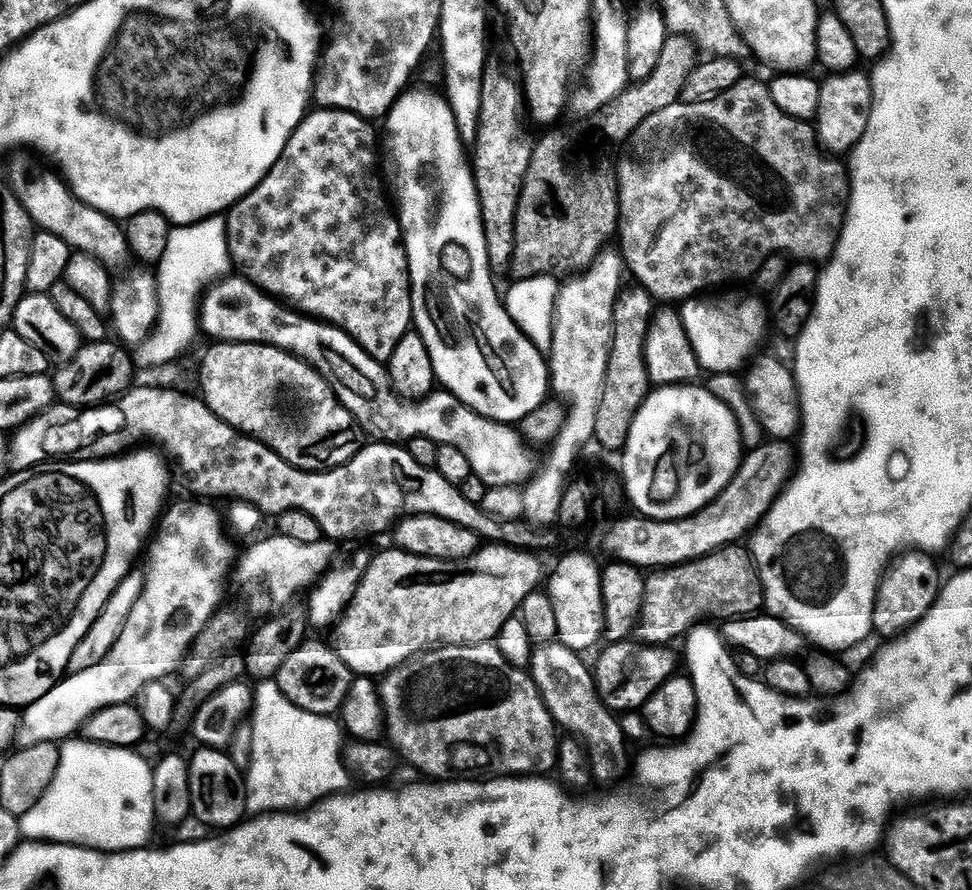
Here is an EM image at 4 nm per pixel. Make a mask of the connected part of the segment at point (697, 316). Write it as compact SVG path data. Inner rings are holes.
M720 296L717 300L693 298L683 301L682 315L686 334L694 346L694 354L700 359L700 367L705 373L735 373L756 351L764 340L764 331L770 328L770 312L760 300L744 296L741 300L731 300Z

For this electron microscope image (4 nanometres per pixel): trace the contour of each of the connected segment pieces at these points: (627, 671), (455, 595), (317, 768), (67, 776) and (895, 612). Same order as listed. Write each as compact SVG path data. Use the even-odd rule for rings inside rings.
M617 641L607 645L594 675L604 704L614 712L632 712L643 709L653 694L665 681L677 673L678 662L672 648L661 645L632 644L633 641Z
M486 546L463 562L431 560L408 552L391 551L374 557L372 565L371 562L367 565L336 628L340 628L334 641L336 652L347 668L360 678L387 677L400 670L395 668L402 667L407 660L423 657L441 646L463 648L495 641L508 620L517 615L524 600L541 587L539 562L528 556L532 554L518 548Z
M274 680L261 681L254 694L252 711L252 762L246 774L247 808L251 815L295 811L313 807L331 795L347 791L350 777L344 766L344 732L337 719L310 714L294 706Z
M72 738L63 743L60 753L58 774L51 783L50 790L43 796L38 805L34 806L26 815L20 818L21 835L25 838L32 838L34 842L51 842L64 846L91 848L92 851L101 852L126 852L139 851L143 849L151 834L153 826L156 826L156 799L153 797L153 769L137 751L129 748L102 747L100 744L90 743L82 738Z
M908 550L897 555L888 565L880 580L880 588L876 591L876 605L872 615L872 626L877 637L899 637L909 628L913 628L936 605L942 579L940 580L940 572L932 560L935 559L927 552Z

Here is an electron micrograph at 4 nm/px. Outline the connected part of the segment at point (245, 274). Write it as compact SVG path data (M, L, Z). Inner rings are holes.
M325 108L323 110L312 110L304 117L294 130L294 134L286 142L286 150L274 162L272 169L246 194L241 200L233 204L226 213L228 221L228 255L232 257L235 271L243 279L249 280L255 288L268 293L277 301L289 300L296 308L301 308L304 312L309 312L309 317L317 321L330 324L333 328L341 328L347 336L353 336L370 354L370 358L387 362L392 359L394 350L398 342L402 342L404 335L413 327L412 318L412 279L408 273L408 251L404 249L402 243L402 233L397 213L388 205L388 200L384 197L384 188L380 185L380 176L376 173L376 132L371 123L363 116L353 112L341 112L338 108Z

